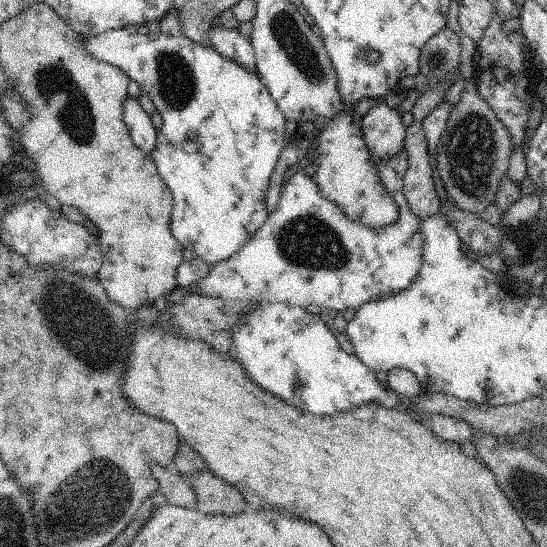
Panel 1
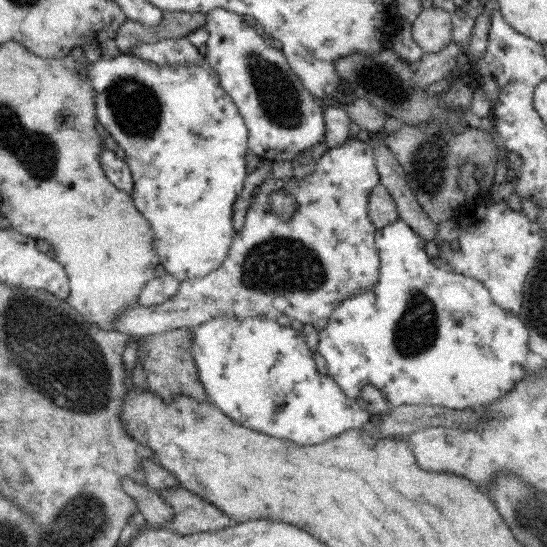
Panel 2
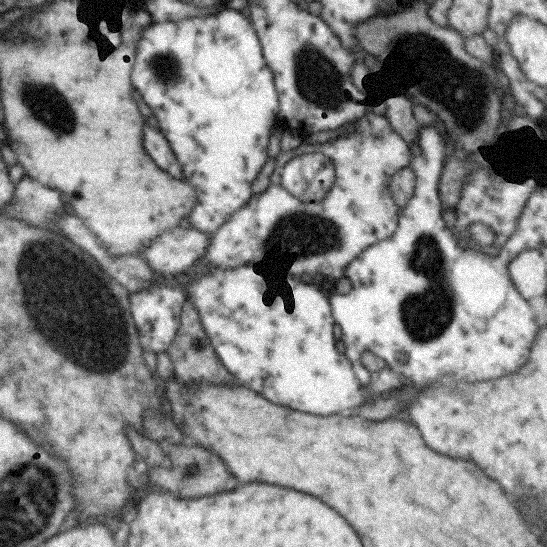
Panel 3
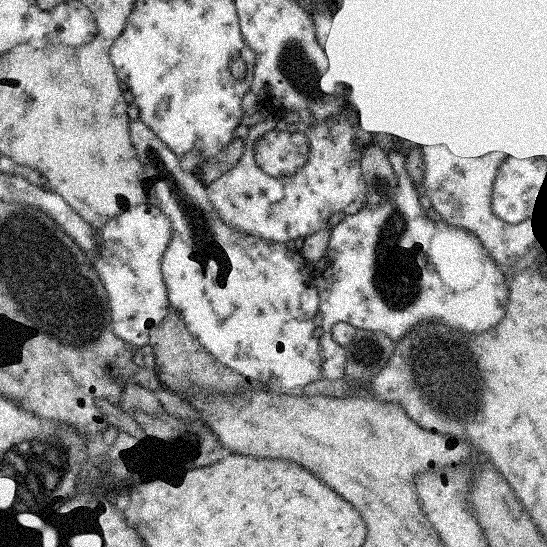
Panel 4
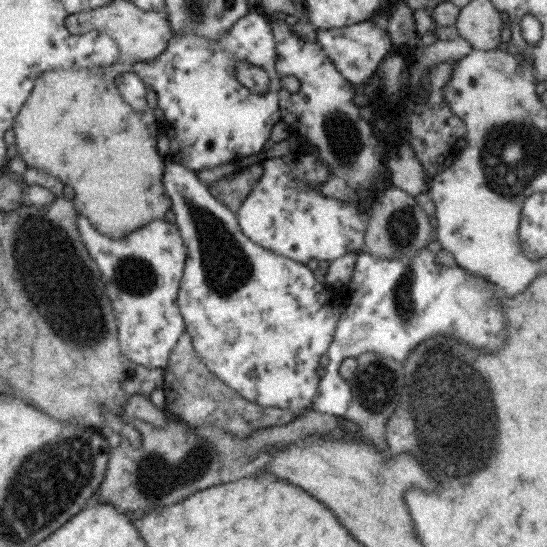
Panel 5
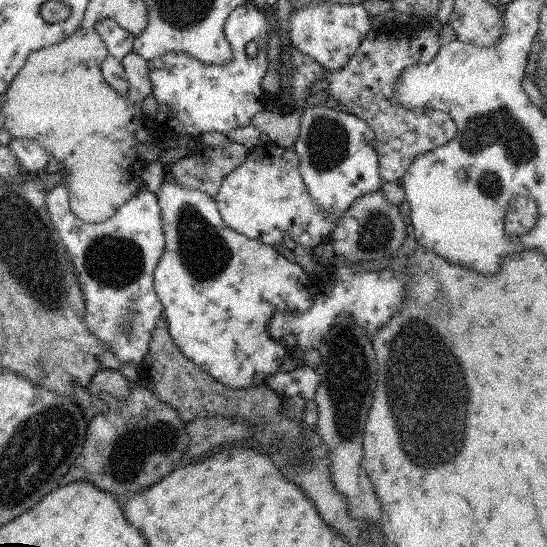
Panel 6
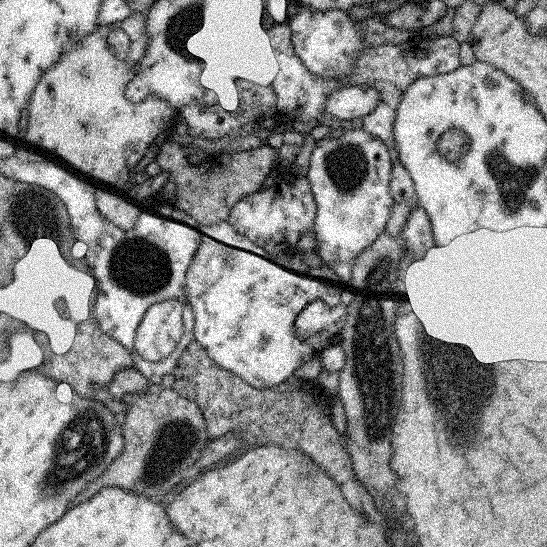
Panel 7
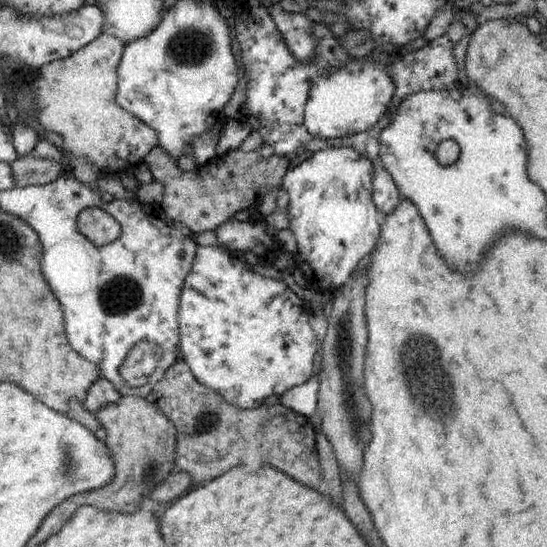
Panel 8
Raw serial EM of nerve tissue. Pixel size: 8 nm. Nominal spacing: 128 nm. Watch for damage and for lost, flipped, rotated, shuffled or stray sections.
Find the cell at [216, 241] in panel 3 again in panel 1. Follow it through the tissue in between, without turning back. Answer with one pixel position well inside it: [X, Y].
[308, 253]

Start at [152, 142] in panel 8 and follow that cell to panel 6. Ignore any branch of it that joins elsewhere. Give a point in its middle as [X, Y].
[60, 98]

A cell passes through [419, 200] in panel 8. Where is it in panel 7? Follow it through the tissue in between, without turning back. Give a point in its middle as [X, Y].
[503, 195]

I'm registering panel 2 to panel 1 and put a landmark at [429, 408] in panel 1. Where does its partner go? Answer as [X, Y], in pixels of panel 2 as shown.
[412, 421]

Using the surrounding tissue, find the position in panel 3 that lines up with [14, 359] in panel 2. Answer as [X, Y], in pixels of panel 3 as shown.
[36, 316]

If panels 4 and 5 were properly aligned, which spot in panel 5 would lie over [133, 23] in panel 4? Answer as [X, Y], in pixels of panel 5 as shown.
[163, 48]

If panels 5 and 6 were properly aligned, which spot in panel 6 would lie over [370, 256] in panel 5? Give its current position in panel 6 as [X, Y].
[348, 246]

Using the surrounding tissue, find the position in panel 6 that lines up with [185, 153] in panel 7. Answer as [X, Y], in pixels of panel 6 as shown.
[168, 130]

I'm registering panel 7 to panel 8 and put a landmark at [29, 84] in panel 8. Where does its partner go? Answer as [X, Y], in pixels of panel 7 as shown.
[39, 75]

